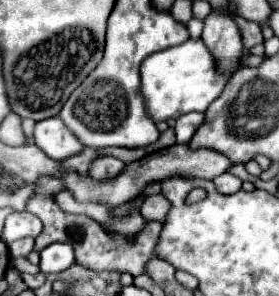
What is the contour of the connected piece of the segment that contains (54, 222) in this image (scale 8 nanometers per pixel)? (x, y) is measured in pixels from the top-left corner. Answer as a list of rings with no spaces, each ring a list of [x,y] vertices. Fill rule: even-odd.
[[[41,177],[37,179],[37,193],[35,197],[27,203],[27,211],[37,215],[43,221],[43,233],[35,239],[35,251],[45,249],[47,245],[61,241],[61,243],[71,243],[75,249],[75,263],[81,267],[87,267],[91,271],[117,271],[117,273],[131,273],[133,277],[143,275],[149,259],[155,259],[155,245],[161,235],[163,223],[159,221],[149,221],[147,227],[137,235],[135,243],[127,243],[123,235],[109,235],[107,231],[101,229],[101,225],[85,215],[69,215],[63,213],[57,203],[53,201],[53,195],[59,193],[63,187],[61,179],[57,177]]]

